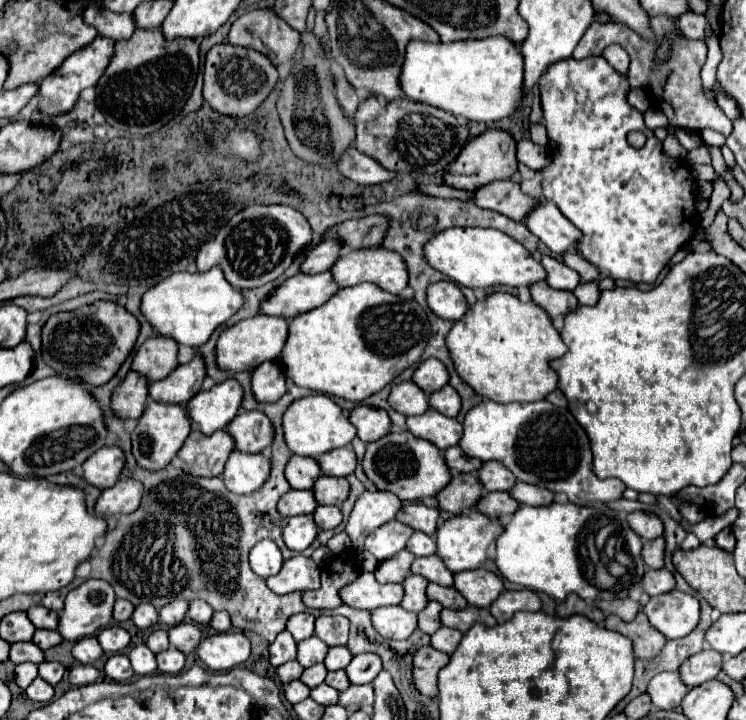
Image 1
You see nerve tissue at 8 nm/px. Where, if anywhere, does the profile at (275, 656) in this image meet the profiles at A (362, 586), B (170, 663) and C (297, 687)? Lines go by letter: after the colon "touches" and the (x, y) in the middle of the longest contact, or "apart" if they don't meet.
A: apart
B: apart
C: apart

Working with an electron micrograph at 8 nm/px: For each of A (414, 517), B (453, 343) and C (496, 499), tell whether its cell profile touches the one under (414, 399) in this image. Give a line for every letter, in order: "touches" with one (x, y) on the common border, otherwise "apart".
A: apart
B: apart
C: apart

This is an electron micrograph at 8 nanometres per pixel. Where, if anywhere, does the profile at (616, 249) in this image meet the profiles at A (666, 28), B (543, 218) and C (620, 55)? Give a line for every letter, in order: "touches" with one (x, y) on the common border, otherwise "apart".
A: touches (586, 57)
B: touches (566, 219)
C: touches (612, 66)

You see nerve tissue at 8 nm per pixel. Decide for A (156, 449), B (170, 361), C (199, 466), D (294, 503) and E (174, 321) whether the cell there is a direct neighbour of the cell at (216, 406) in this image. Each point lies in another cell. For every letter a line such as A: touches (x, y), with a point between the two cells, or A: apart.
A: touches (188, 416)
B: apart
C: touches (210, 434)
D: apart
E: apart

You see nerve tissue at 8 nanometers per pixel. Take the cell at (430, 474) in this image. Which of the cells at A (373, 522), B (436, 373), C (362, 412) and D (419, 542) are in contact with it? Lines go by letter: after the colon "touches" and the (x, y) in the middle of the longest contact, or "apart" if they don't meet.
A: touches (392, 493)
B: apart
C: touches (379, 437)
D: apart

